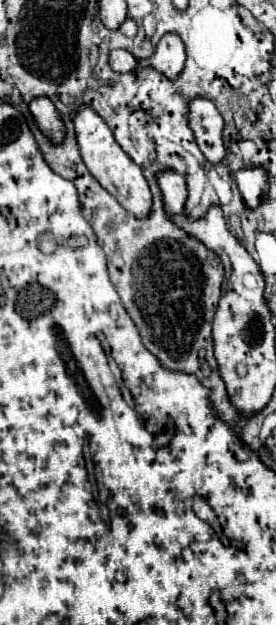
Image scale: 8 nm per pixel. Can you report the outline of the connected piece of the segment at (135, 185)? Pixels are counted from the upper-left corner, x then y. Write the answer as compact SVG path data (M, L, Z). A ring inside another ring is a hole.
M86 103L78 107L74 113L74 127L76 127L76 139L80 145L82 159L88 167L88 171L98 179L98 183L112 195L116 201L134 217L142 219L148 217L152 211L152 193L148 187L146 177L142 175L142 169L120 149L116 143L110 127L104 123L104 119Z

